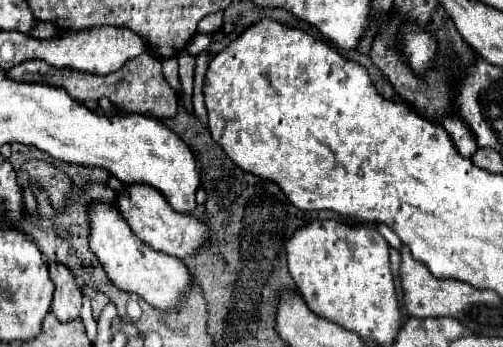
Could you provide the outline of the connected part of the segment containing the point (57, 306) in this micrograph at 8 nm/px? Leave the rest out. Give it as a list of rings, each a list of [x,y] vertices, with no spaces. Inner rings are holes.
[[[50,264],[50,278],[56,284],[50,312],[62,322],[72,322],[74,318],[80,316],[80,310],[82,310],[80,288],[72,272],[62,264]]]

